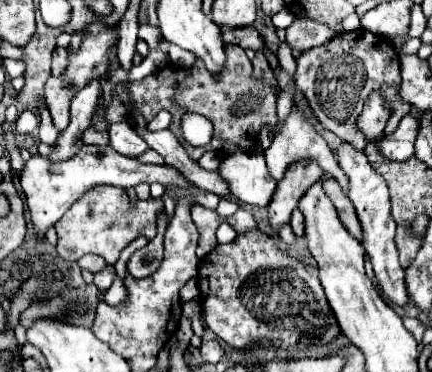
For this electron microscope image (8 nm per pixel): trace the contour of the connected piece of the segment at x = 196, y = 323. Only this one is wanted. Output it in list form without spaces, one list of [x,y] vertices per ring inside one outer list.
[[[192,299],[192,301],[184,301],[182,303],[182,317],[186,317],[186,319],[190,319],[190,323],[192,323],[192,329],[194,329],[194,333],[202,333],[202,321],[200,321],[200,313],[196,311],[196,307],[200,305],[200,301],[198,299]]]

